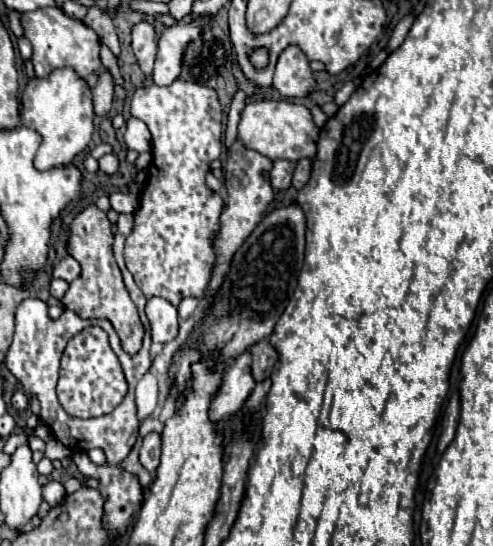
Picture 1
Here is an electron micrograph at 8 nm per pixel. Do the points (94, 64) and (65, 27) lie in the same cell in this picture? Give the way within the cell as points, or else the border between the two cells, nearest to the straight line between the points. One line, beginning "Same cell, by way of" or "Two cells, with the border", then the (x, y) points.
Same cell, by way of (70, 51)

